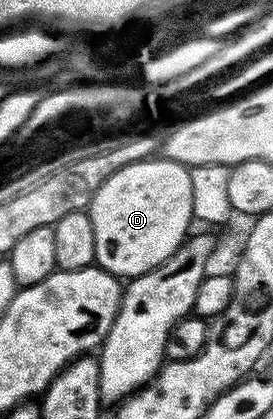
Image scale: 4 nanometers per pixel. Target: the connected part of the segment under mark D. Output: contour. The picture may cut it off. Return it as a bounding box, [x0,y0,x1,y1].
[88,157,194,281]

